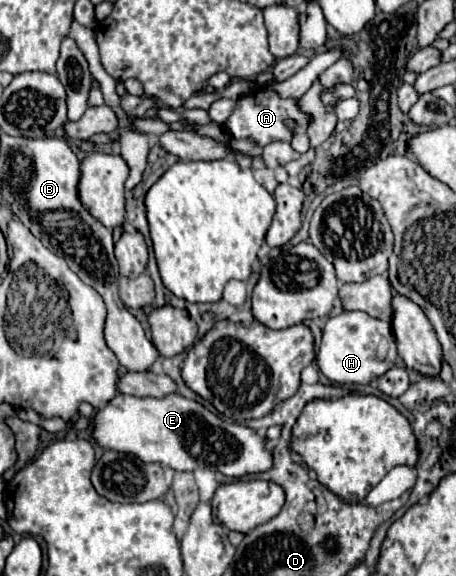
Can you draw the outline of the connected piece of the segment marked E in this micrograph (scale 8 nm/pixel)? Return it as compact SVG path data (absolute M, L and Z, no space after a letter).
M117 394L95 414L93 436L103 448L135 454L145 464L157 462L179 472L207 468L229 478L243 478L245 474L259 474L273 468L273 450L267 448L263 436L247 426L219 420L205 406L181 394L165 398Z

